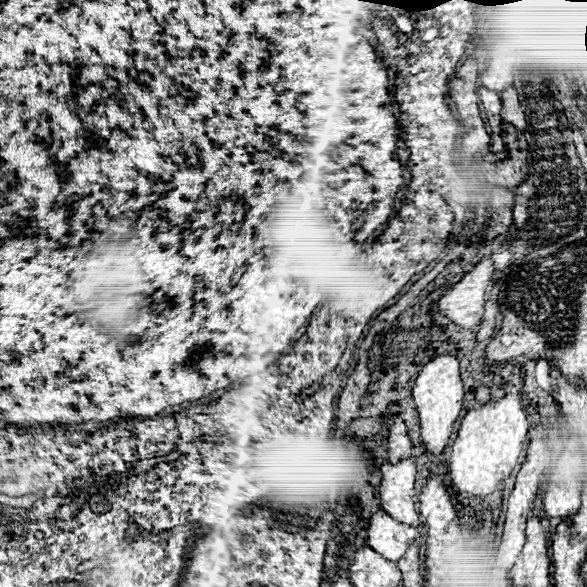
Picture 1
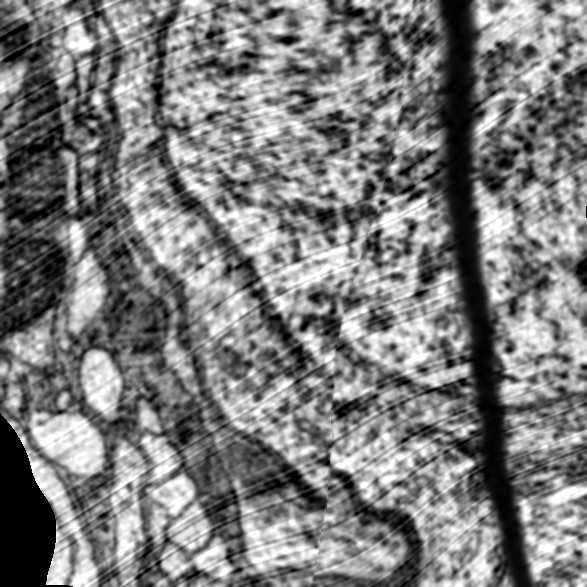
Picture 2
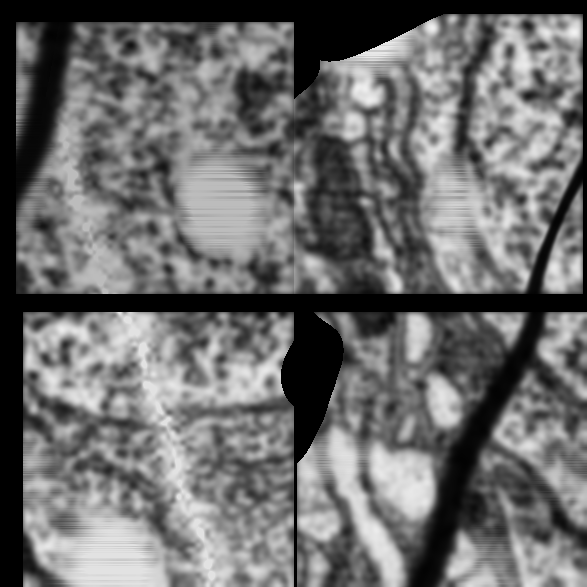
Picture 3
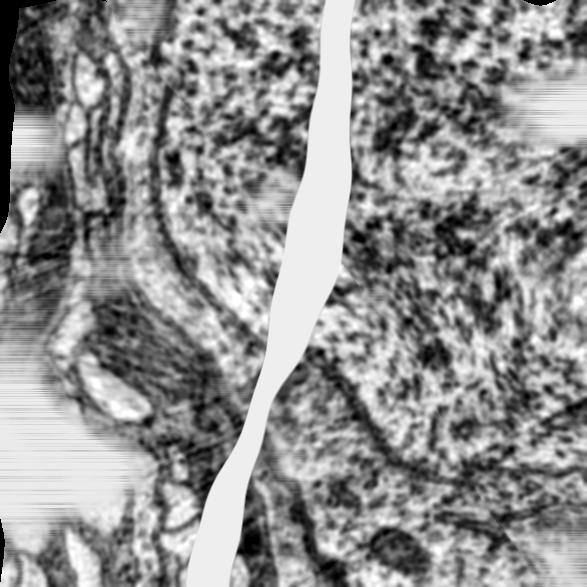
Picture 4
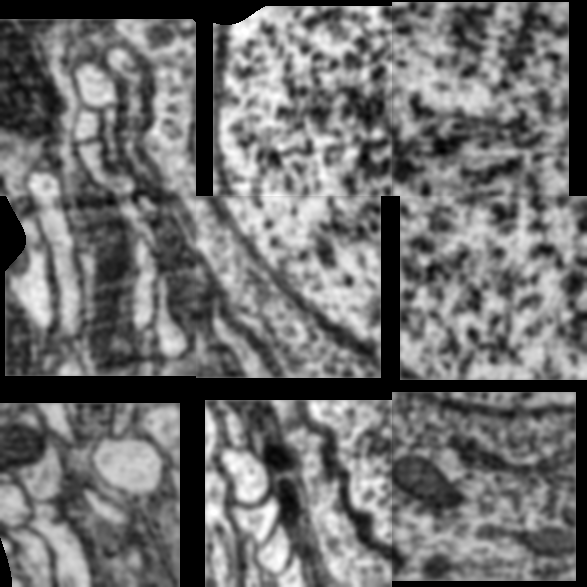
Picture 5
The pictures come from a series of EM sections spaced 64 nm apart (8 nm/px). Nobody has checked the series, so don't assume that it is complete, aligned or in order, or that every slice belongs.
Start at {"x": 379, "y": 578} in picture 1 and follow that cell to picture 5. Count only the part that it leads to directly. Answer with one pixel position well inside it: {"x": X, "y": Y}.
{"x": 276, "y": 555}

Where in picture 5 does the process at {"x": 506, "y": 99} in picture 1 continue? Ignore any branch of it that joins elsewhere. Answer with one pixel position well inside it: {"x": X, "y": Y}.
{"x": 88, "y": 123}

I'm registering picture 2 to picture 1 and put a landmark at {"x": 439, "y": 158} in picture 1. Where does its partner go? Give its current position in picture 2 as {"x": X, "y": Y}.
{"x": 134, "y": 123}

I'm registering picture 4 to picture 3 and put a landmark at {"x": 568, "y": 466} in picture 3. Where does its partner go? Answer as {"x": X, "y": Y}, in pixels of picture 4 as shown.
{"x": 337, "y": 492}

